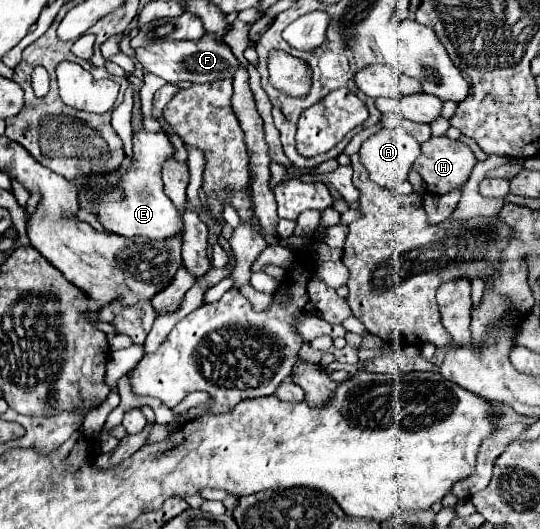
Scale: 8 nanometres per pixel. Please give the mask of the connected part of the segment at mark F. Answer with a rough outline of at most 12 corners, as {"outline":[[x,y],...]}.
{"outline":[[197,41],[139,47],[149,73],[175,83],[233,79],[231,47]]}

